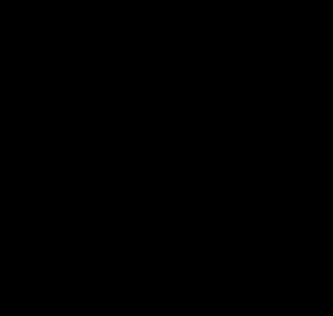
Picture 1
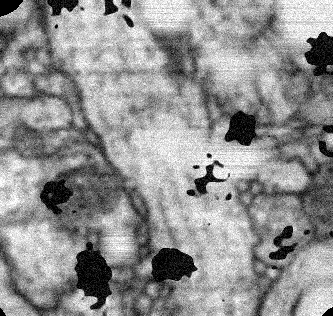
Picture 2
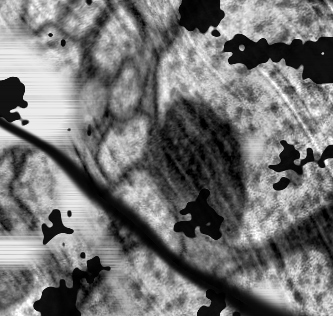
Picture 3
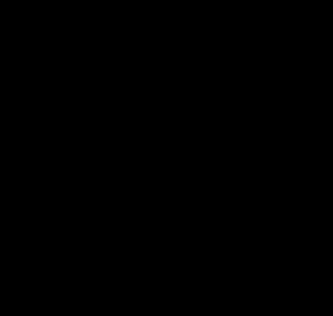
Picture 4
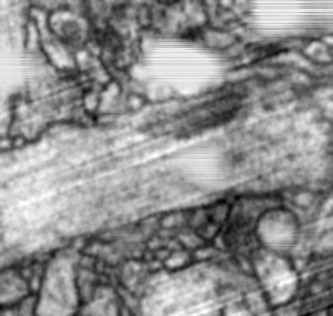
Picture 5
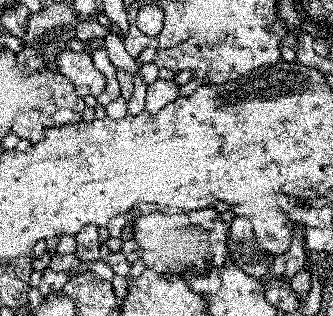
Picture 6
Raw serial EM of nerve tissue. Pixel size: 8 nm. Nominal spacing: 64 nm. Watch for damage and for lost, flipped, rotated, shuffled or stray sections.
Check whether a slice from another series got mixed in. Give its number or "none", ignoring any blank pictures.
3

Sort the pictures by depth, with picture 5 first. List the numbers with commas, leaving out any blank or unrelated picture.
5, 6, 2

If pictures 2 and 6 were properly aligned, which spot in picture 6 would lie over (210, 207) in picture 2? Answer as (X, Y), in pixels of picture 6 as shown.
(100, 151)

